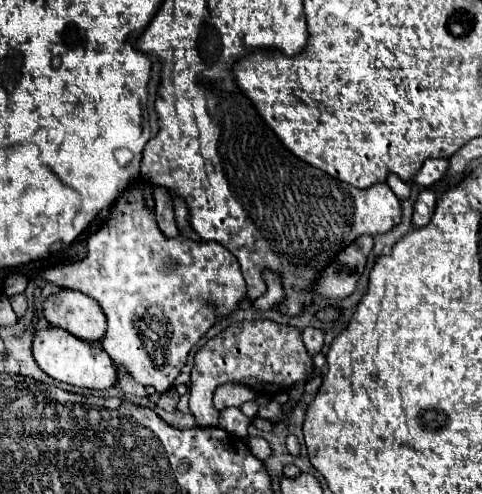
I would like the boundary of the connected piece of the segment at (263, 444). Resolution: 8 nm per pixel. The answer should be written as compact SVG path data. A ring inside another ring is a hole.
M251 441L249 447L251 447L251 453L261 461L267 461L271 457L271 447L267 441Z

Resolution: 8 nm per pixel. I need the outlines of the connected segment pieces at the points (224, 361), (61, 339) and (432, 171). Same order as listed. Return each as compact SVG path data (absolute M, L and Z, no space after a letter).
M241 321L235 323L231 327L227 327L223 333L215 335L213 339L209 339L195 355L195 365L191 371L191 389L189 389L189 409L197 421L199 427L217 427L219 421L219 411L213 407L211 397L215 393L215 389L223 383L241 383L245 387L249 387L253 393L257 395L265 395L265 397L275 397L283 391L287 391L289 387L293 387L295 383L307 381L313 373L313 357L307 353L305 343L301 339L301 329L291 327L291 325L283 325L283 323L275 323L275 321Z
M47 327L47 329L41 329L41 333L37 333L37 339L33 339L33 357L49 377L69 385L103 391L117 383L117 365L101 349L99 341L93 341L93 343L81 341L69 331L63 331L59 327Z
M427 159L413 181L417 185L431 187L433 183L441 181L447 175L447 171L449 171L449 161L447 159Z

